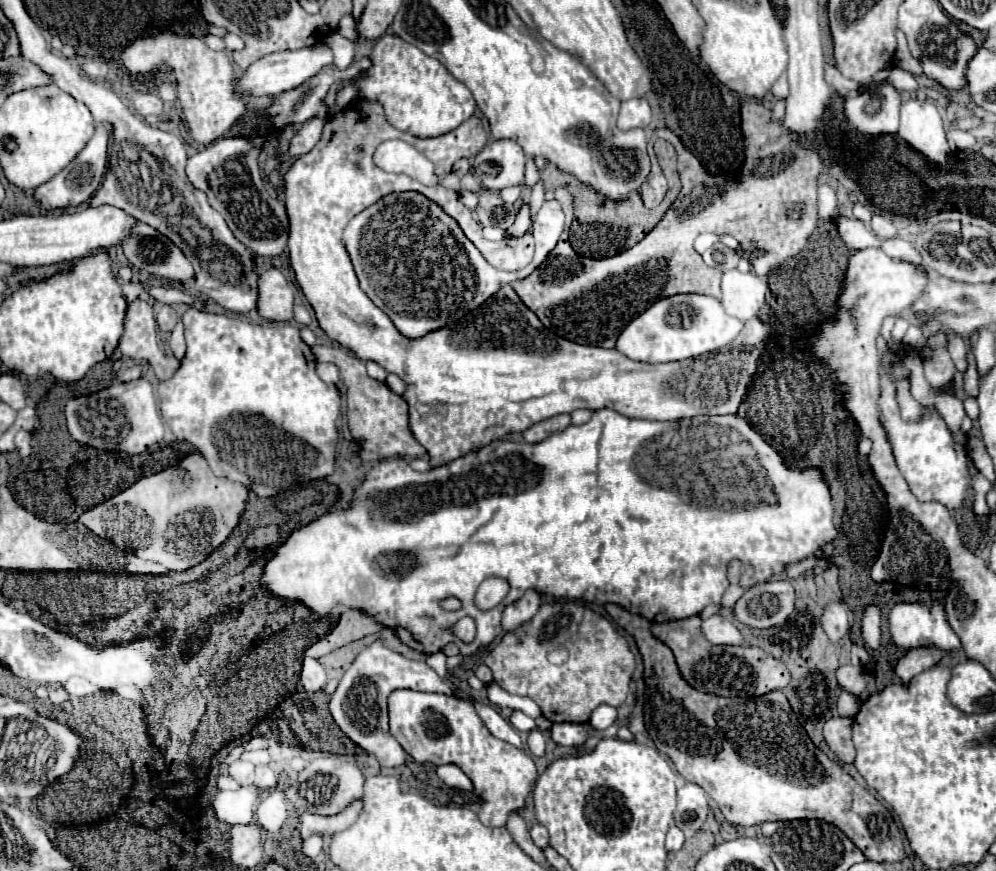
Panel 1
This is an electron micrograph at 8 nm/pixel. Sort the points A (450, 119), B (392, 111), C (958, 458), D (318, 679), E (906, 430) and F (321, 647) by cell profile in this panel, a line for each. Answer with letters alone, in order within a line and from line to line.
A B
C E
D
F

